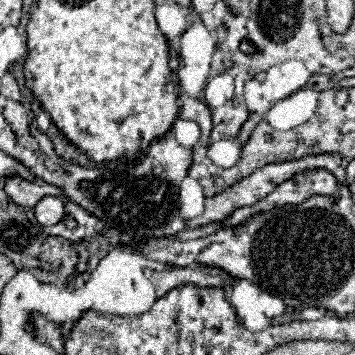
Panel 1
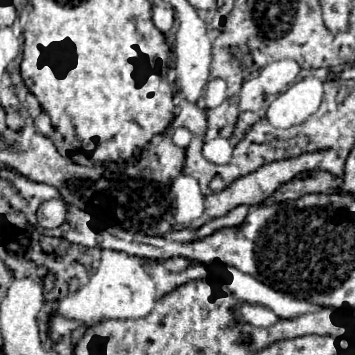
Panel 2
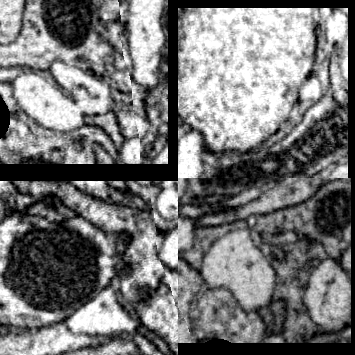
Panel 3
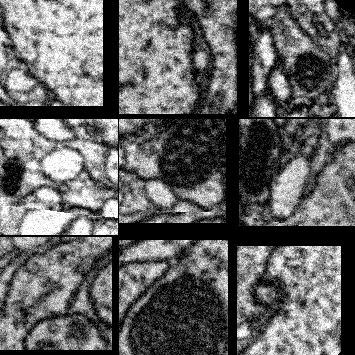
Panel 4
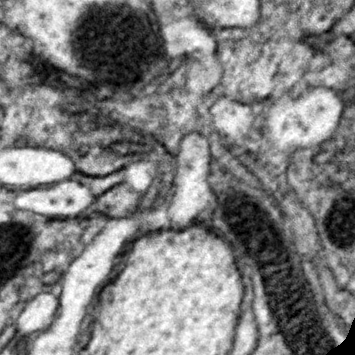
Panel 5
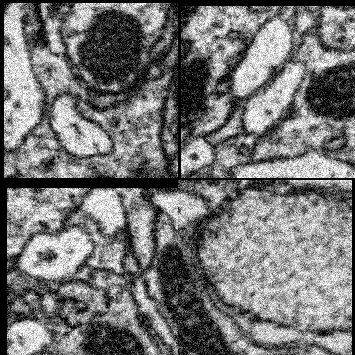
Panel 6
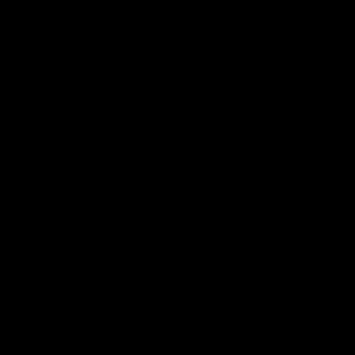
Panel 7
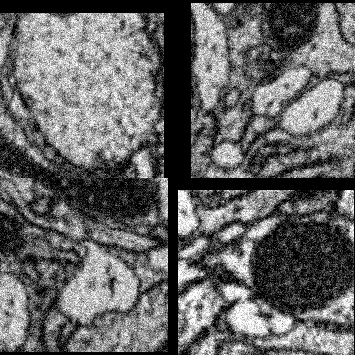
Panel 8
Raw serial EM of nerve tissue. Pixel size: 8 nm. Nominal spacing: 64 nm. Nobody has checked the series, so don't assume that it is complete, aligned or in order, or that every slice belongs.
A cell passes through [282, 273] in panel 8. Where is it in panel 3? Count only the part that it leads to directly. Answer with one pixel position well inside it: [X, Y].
[28, 272]

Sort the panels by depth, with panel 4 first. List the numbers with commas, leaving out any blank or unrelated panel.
4, 1, 2, 8, 3, 5, 6

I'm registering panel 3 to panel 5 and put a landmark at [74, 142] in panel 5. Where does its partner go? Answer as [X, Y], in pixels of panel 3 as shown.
[65, 146]

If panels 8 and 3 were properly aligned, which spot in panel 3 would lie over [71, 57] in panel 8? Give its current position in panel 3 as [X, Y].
[259, 40]

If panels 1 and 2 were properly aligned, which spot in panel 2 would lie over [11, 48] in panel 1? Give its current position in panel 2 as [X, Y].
[7, 53]

